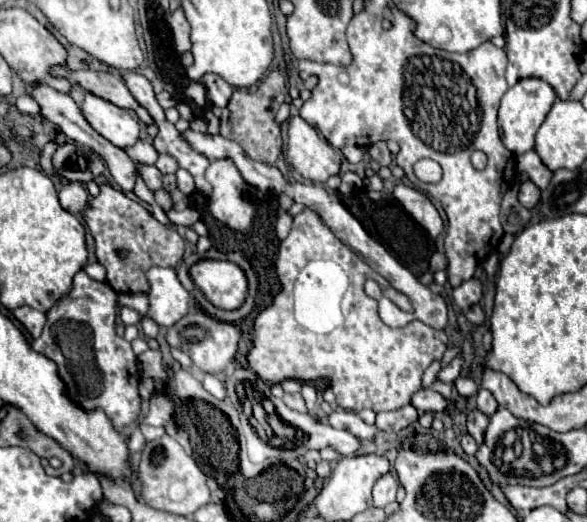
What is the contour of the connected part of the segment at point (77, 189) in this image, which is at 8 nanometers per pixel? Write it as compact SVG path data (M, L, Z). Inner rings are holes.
M69 182L59 192L61 206L71 214L81 214L87 208L87 190L79 182Z

